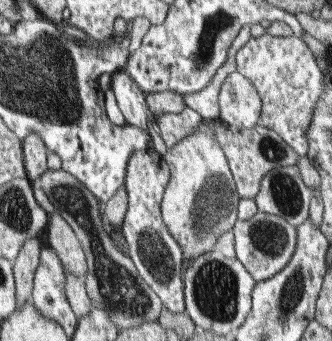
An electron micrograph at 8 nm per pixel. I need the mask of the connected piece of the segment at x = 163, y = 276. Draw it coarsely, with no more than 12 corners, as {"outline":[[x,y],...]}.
{"outline":[[135,150],[121,228],[141,279],[186,310],[184,250],[161,216],[169,166]]}

